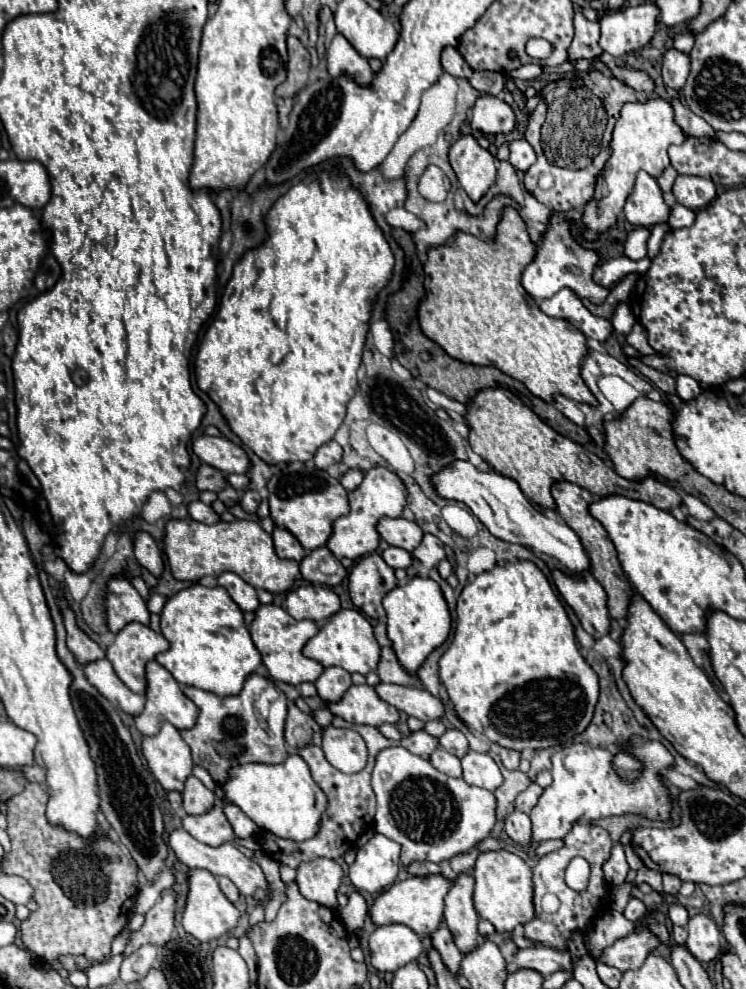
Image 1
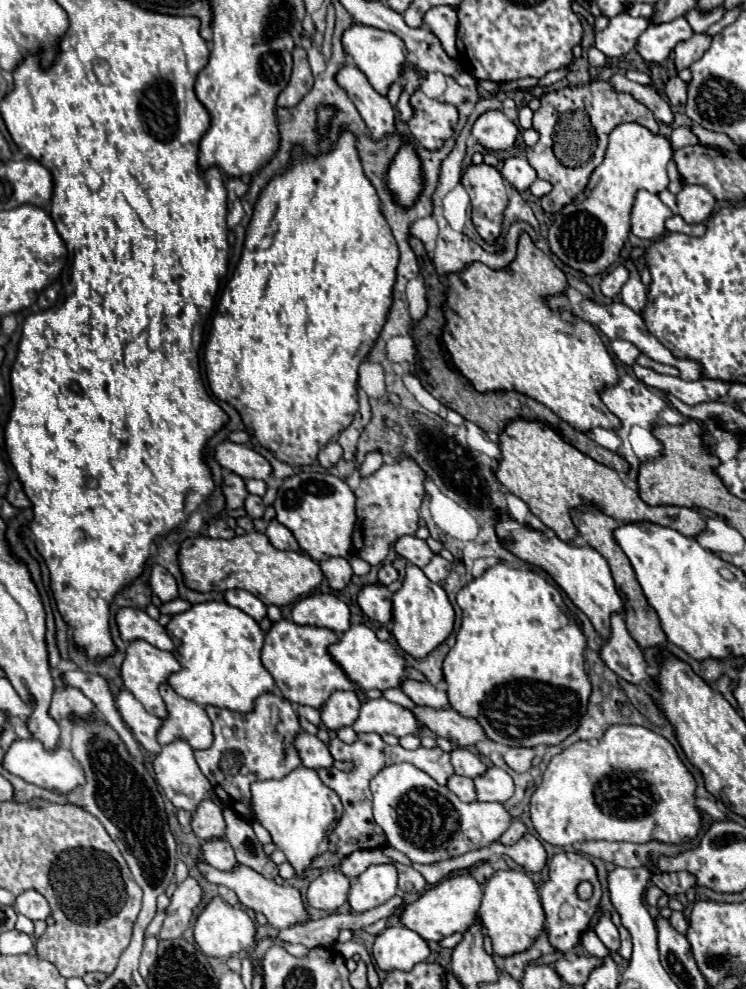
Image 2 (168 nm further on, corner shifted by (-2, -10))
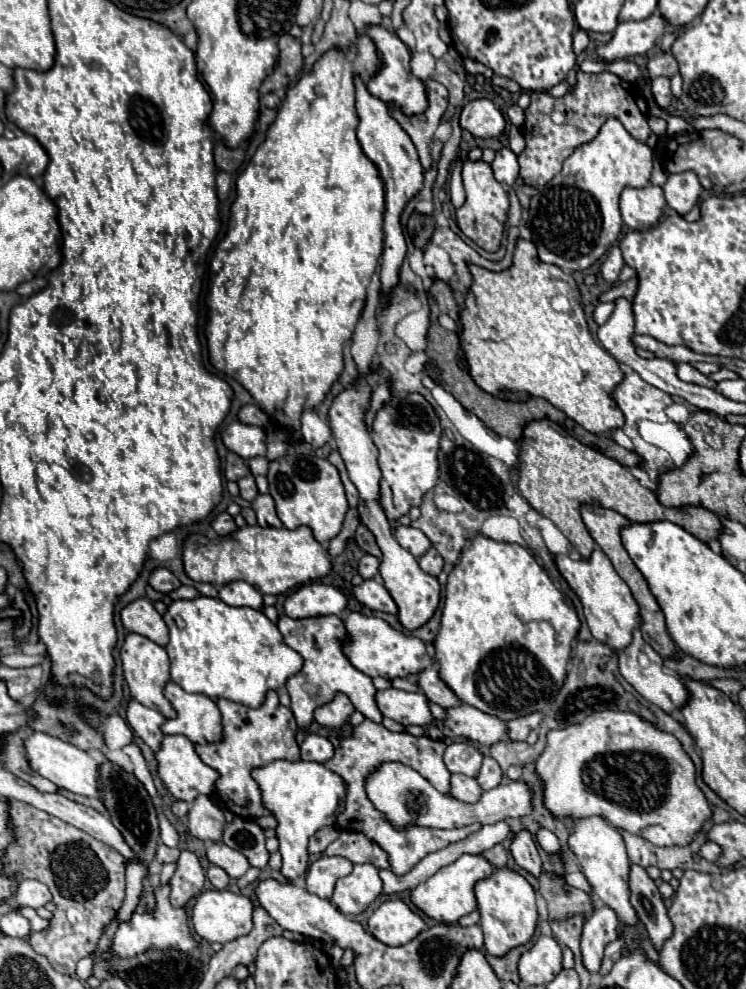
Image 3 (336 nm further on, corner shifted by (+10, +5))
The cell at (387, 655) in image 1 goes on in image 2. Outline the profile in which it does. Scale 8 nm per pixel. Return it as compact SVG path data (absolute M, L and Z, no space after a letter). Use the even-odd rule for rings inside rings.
M406 679L400 687L416 705L424 705L430 709L450 709L446 691L436 689L432 683L418 683L414 679Z

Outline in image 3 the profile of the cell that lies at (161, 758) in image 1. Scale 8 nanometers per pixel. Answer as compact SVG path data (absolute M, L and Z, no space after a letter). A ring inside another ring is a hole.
M180 734L174 736L164 736L160 750L154 752L154 758L158 762L158 778L162 780L162 784L166 786L166 790L176 798L176 800L184 800L184 802L194 802L194 798L198 794L210 794L214 790L214 782L218 778L218 774L208 768L196 754L194 744Z

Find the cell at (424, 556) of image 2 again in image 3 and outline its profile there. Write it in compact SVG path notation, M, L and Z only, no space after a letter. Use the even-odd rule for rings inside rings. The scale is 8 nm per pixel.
M398 526L394 536L396 536L398 544L402 548L406 548L408 552L412 552L412 556L416 556L416 558L420 558L430 548L428 538L420 530L416 530L412 526Z

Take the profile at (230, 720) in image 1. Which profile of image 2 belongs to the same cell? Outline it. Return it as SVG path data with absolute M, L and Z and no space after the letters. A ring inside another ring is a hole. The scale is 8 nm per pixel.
M266 693L256 699L252 713L234 713L220 707L206 707L208 717L214 725L214 743L206 751L196 751L196 761L202 773L214 787L216 797L224 807L232 809L238 817L250 821L252 805L250 805L250 785L260 779L280 779L302 765L298 751L294 749L294 739L300 731L298 715L292 709L292 703L286 697ZM272 705L280 711L280 721L272 729L270 725L270 709Z

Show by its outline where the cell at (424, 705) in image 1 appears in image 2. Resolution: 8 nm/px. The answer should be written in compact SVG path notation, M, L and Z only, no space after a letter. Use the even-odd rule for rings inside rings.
M416 707L412 711L424 727L434 731L438 737L450 739L452 745L472 747L472 745L488 739L484 729L480 727L480 723L476 723L476 719L462 717L454 709L436 711L436 709L430 709L430 707Z

